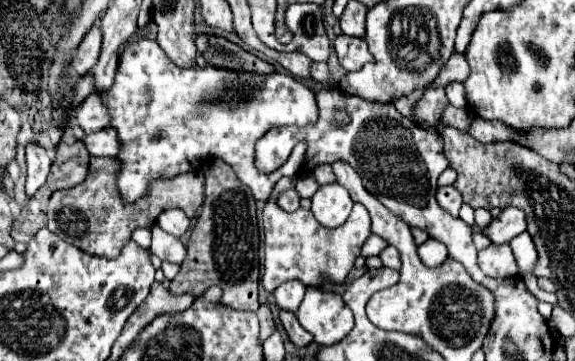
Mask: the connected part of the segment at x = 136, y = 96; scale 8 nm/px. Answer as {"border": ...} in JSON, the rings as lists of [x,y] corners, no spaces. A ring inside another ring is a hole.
{"border":[[[149,39],[133,41],[123,51],[115,83],[107,93],[107,107],[111,125],[123,143],[123,151],[117,157],[123,163],[117,185],[125,203],[135,203],[143,197],[151,179],[195,171],[213,157],[229,163],[255,199],[267,201],[281,177],[299,175],[307,145],[297,143],[283,167],[273,173],[261,173],[253,165],[255,141],[271,127],[305,127],[319,117],[315,93],[289,73],[235,73],[211,65],[205,69],[181,69],[173,65],[157,41]]]}

